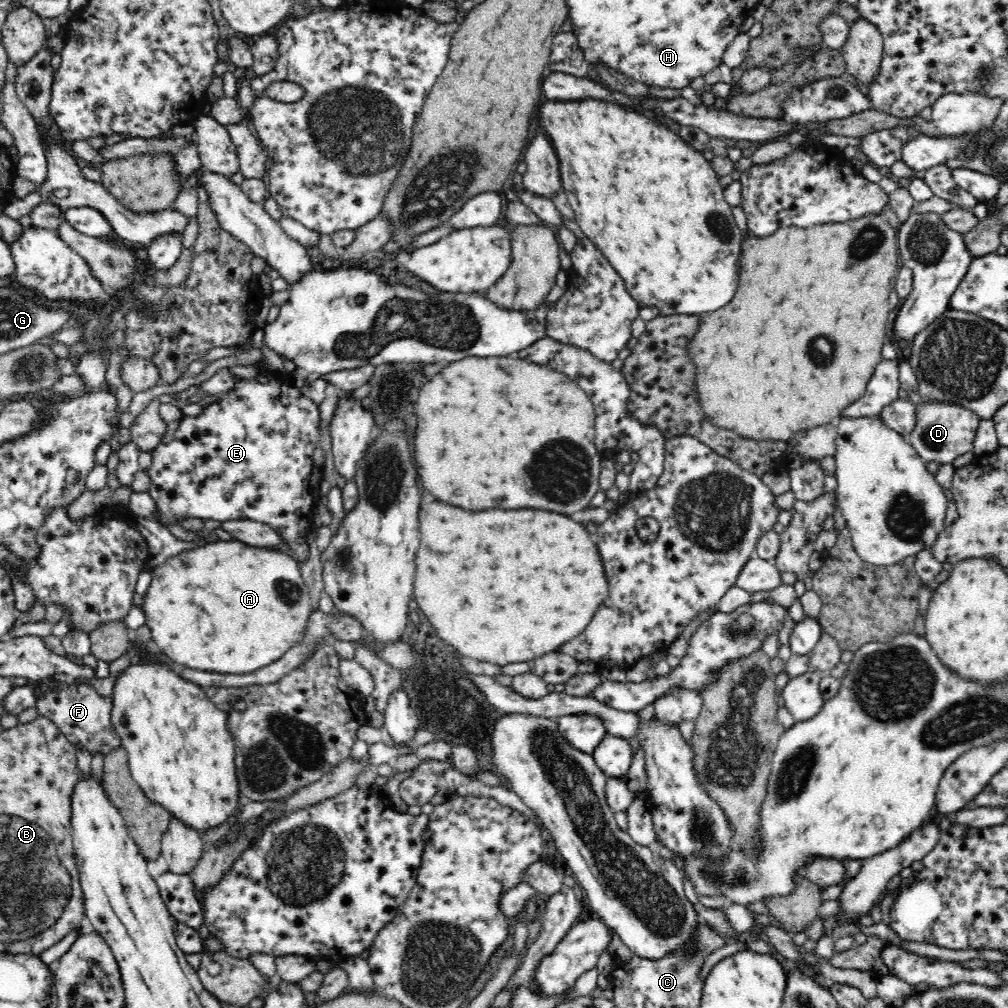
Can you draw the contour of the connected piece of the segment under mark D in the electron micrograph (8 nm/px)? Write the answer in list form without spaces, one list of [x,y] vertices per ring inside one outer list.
[[[918,392],[906,397],[914,403],[916,421],[914,429],[910,430],[905,438],[924,462],[950,464],[954,458],[972,450],[972,442],[982,420],[978,414],[968,408],[964,409],[959,404],[952,404],[948,400],[924,398]]]

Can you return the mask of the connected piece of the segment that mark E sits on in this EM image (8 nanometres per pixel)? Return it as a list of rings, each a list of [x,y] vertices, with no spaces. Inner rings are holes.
[[[236,378],[234,388],[226,390],[226,392],[219,393],[217,399],[208,405],[204,410],[195,418],[183,417],[179,422],[170,422],[166,424],[166,432],[162,436],[162,440],[158,446],[151,450],[153,461],[151,467],[147,469],[151,478],[151,487],[147,492],[156,500],[158,510],[161,514],[163,522],[178,523],[186,516],[192,516],[202,520],[212,518],[224,522],[228,519],[254,519],[256,522],[268,525],[272,531],[276,531],[282,537],[284,549],[294,560],[303,563],[313,555],[313,547],[306,541],[308,532],[311,530],[310,517],[314,502],[316,502],[316,492],[322,491],[321,469],[314,466],[312,459],[312,452],[318,440],[318,426],[320,426],[320,410],[319,406],[306,398],[300,393],[300,390],[284,384],[284,388],[266,388],[248,386],[248,380],[244,378]]]

